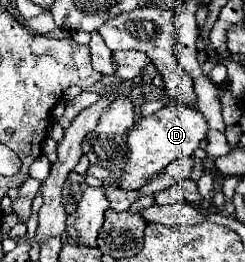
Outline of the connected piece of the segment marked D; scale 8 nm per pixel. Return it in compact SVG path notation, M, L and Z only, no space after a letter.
M166 105L152 117L140 119L138 125L134 125L128 131L126 143L130 155L116 187L122 191L138 191L140 187L144 187L144 183L148 183L150 177L160 173L174 159L190 157L194 149L200 145L200 141L206 139L206 133L208 133L208 125L204 115L196 109L182 109L178 105Z

